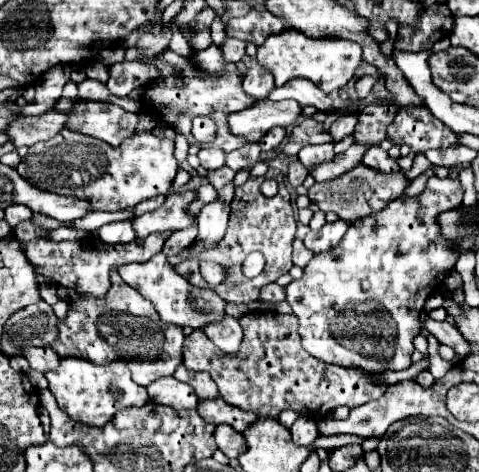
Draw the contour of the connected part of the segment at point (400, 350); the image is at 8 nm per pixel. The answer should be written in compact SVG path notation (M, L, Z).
M431 176L427 188L417 198L397 198L373 216L355 220L343 240L325 254L315 254L307 264L301 280L293 280L287 290L287 302L299 318L299 336L303 348L323 360L343 368L361 368L365 372L405 370L411 366L413 338L419 334L419 314L429 294L437 292L445 276L453 270L459 254L455 242L443 240L439 228L439 214L455 210L463 200L463 186L459 178Z

